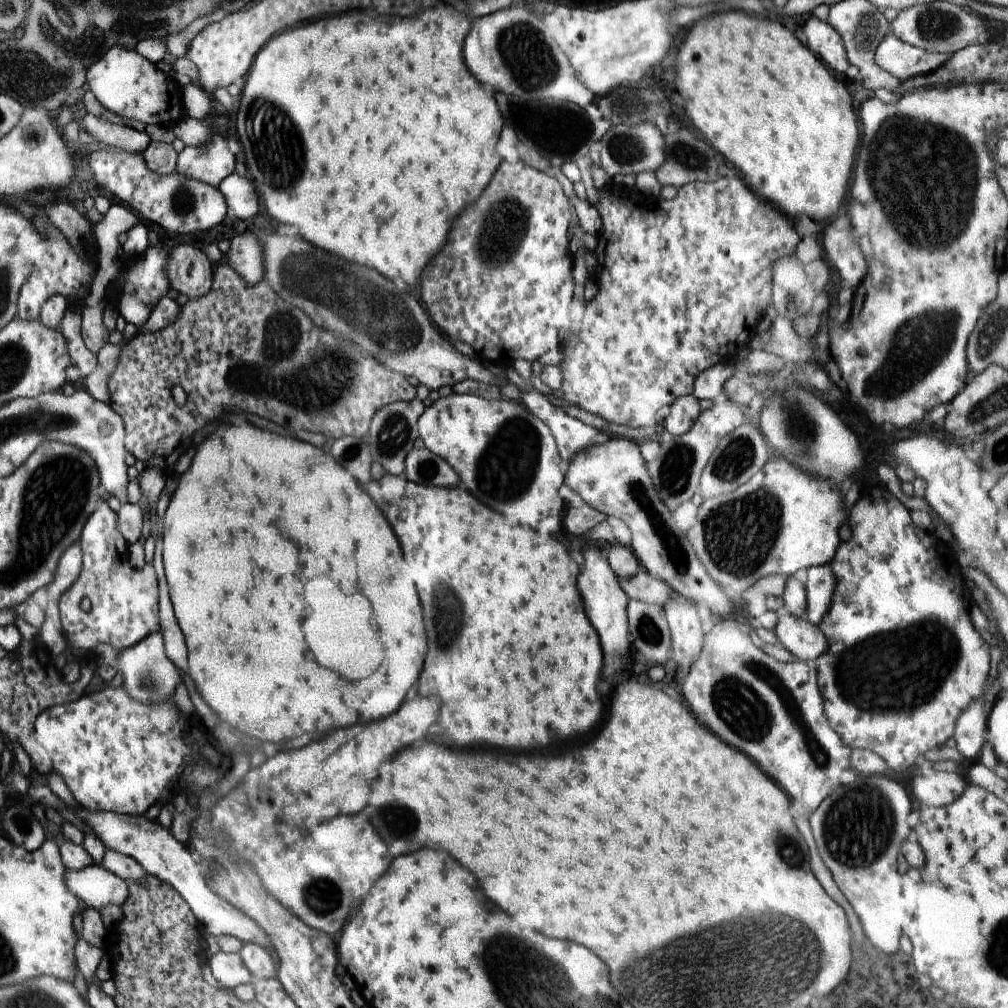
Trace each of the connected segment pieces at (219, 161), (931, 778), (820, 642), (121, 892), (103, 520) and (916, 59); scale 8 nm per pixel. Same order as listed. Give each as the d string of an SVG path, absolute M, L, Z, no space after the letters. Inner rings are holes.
M214 133L213 142L203 147L184 147L177 156L175 172L187 179L218 188L224 178L234 173L235 158L221 135Z
M916 770L910 780L913 796L924 807L940 808L952 804L962 796L967 786L968 783L958 773L946 771L934 771L933 774L923 775Z
M781 612L773 631L778 642L798 660L814 661L825 649L824 634L804 617Z
M92 864L82 870L65 870L65 882L86 907L97 911L108 904L122 906L128 900L129 883L104 866Z
M106 497L89 518L79 545L83 556L79 577L60 595L57 604L68 647L76 646L86 655L93 655L97 646L108 644L121 651L136 646L148 633L160 630L154 567L146 564L140 571L130 567L128 545L118 532L116 513L108 506Z
M890 32L877 46L875 61L878 67L905 81L944 66L951 54L926 52L901 41Z

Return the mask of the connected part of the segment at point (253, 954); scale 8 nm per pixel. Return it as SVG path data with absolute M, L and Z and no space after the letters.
M244 942L239 950L239 955L250 971L252 978L250 984L253 985L256 979L277 978L277 966L273 961L272 953L265 947L252 942Z

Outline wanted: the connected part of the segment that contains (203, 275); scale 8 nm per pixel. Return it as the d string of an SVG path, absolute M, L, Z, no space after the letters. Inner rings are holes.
M179 245L166 254L164 276L172 292L197 299L210 290L214 267L199 249Z

